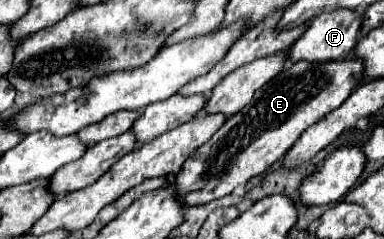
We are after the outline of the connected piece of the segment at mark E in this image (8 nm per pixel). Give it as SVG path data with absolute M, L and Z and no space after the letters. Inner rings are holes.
M357 57L323 63L297 61L287 65L285 71L255 93L245 109L231 115L225 125L185 161L181 173L175 177L177 187L181 187L181 191L177 191L181 203L187 207L205 205L229 195L237 185L247 185L249 179L263 175L285 155L285 151L289 151L289 147L293 147L307 127L345 103L361 83L363 63Z

